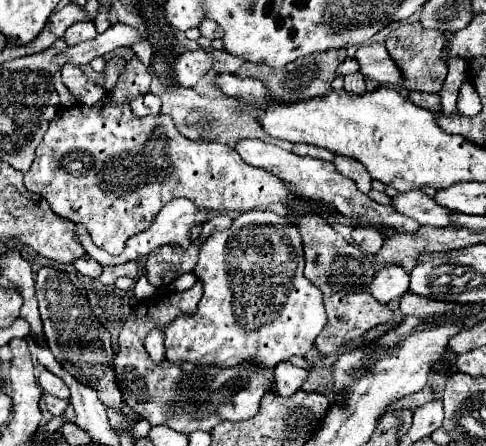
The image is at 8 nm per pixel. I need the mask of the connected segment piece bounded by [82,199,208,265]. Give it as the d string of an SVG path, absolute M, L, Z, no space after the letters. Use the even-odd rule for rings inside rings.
M174 199L172 203L168 203L152 221L152 225L142 231L142 233L136 233L134 237L128 239L126 243L126 249L122 255L108 255L106 251L98 251L98 247L92 243L92 239L88 239L88 243L82 243L84 245L84 251L96 259L98 263L102 265L122 265L122 263L128 263L128 261L142 261L144 257L148 257L150 253L154 253L160 245L166 245L166 243L174 243L174 245L180 245L180 247L186 247L190 243L190 231L198 225L202 225L204 221L208 219L208 209L200 209L196 205L192 205L188 199Z

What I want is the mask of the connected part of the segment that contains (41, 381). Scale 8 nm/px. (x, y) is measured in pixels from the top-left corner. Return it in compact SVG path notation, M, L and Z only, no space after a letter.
M42 371L40 373L40 377L38 377L38 385L46 391L46 393L50 393L50 395L56 395L58 399L68 399L70 397L70 391L68 391L68 387L66 387L66 383L60 379L60 377L56 377L56 375L52 375L50 371Z

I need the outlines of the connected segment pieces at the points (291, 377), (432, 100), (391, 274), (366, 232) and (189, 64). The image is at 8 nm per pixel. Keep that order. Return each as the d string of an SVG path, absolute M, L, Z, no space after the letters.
M286 361L276 365L274 375L276 375L276 391L282 397L288 397L288 395L296 393L308 377L308 373L304 369L294 367L292 363L286 363Z
M412 91L408 95L408 99L418 105L418 107L424 107L432 113L440 113L442 111L442 105L440 105L440 93L422 93L422 91Z
M388 263L376 273L374 281L368 289L372 289L372 295L380 299L380 303L390 303L396 297L402 297L408 291L410 273L396 263Z
M366 227L366 229L354 229L352 231L352 239L354 239L354 243L362 251L372 253L372 255L378 253L380 247L384 245L384 235L380 231L376 231L376 229L370 229L370 227Z
M202 49L180 55L172 65L172 81L178 87L194 87L212 67L212 59Z

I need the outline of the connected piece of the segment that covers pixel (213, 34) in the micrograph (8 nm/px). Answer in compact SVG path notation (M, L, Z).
M202 19L200 23L200 33L202 37L208 37L208 39L220 39L222 37L222 31L220 31L220 25L216 21L208 21L208 19Z

